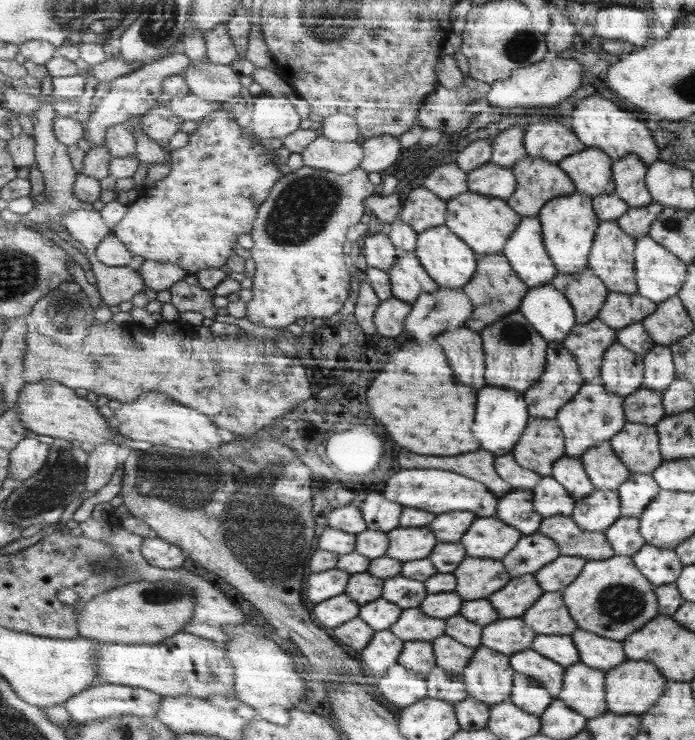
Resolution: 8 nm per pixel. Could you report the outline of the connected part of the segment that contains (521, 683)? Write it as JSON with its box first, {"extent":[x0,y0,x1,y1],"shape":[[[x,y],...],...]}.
{"extent":[510,673,554,718],"shape":[[[515,673],[514,690],[511,692],[510,700],[514,705],[518,705],[523,712],[538,715],[541,718],[554,701],[546,688],[536,681],[532,681],[530,676],[520,673]]]}

